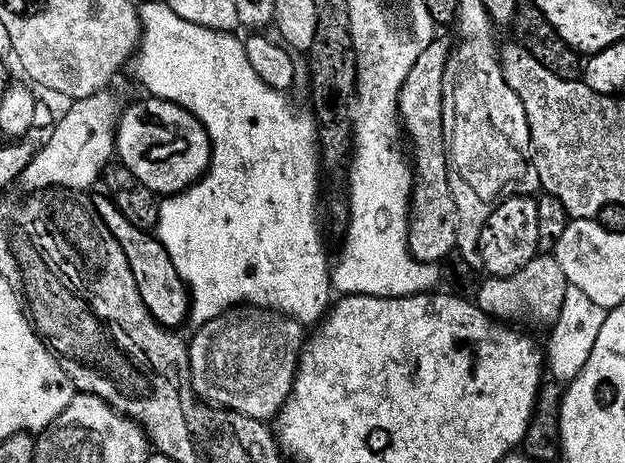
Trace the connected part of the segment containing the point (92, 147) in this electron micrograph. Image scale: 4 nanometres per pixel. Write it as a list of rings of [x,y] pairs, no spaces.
[[[101,90],[81,100],[72,100],[68,110],[59,118],[56,126],[43,144],[32,155],[19,178],[25,191],[40,191],[44,188],[68,188],[87,191],[88,186],[99,181],[102,174],[101,161],[96,161],[104,147],[114,140],[118,117],[118,105],[108,90]]]

